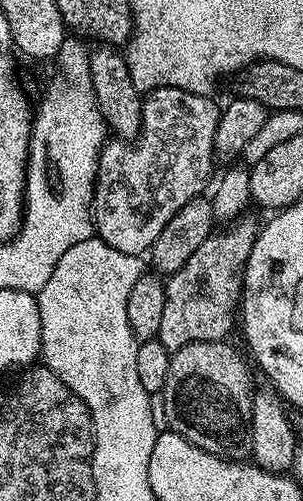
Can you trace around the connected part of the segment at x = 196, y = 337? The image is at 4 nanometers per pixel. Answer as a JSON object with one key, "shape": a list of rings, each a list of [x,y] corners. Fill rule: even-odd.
{"shape":[[[247,214],[238,217],[230,226],[224,227],[227,228],[224,232],[213,231],[179,270],[166,277],[165,311],[157,339],[168,352],[176,352],[181,346],[189,346],[193,342],[217,342],[230,337],[231,327],[237,324],[237,309],[243,294],[243,266],[249,258],[249,250],[253,250],[253,242],[259,237],[260,225],[254,224],[249,217]]]}

